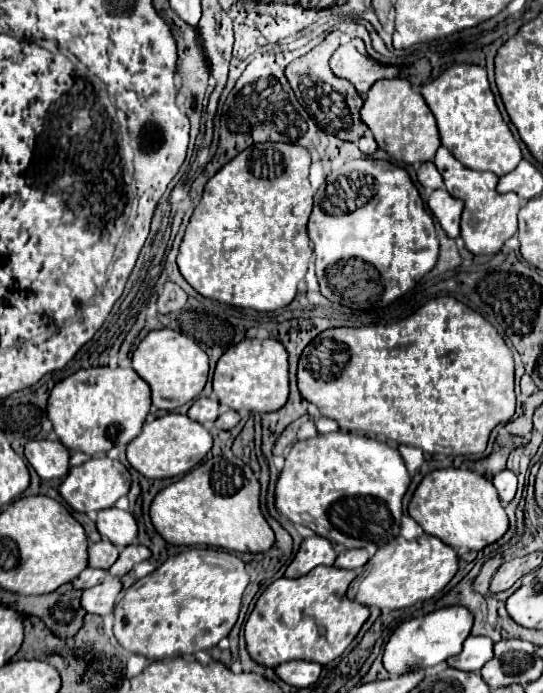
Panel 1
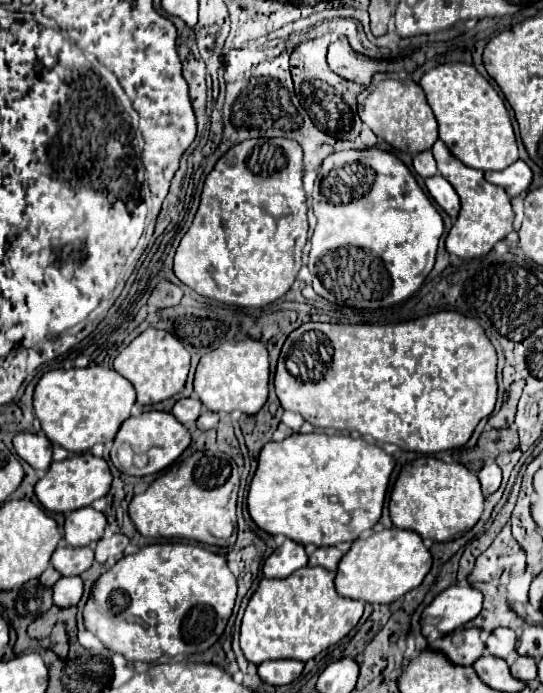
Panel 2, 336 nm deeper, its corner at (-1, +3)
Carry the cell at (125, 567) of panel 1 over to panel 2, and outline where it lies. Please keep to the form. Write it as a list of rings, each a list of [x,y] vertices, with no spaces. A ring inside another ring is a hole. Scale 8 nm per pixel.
[[[116,533],[110,539],[100,539],[96,547],[96,561],[106,563],[110,557],[120,557],[128,547],[128,543],[130,543],[128,537],[122,533]]]

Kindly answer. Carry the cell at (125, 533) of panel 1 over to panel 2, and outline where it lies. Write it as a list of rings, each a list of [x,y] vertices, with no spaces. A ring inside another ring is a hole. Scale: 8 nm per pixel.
[[[82,507],[72,511],[66,517],[64,523],[64,541],[72,547],[84,547],[84,545],[96,545],[104,531],[106,531],[106,515],[92,509],[92,507]]]

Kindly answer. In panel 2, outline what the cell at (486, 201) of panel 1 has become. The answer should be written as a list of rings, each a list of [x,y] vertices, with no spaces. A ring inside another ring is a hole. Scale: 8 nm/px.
[[[442,141],[434,143],[432,153],[438,163],[438,173],[458,191],[458,197],[462,201],[460,215],[446,237],[448,253],[458,255],[460,259],[472,259],[472,257],[486,255],[500,239],[504,239],[514,229],[514,209],[512,209],[510,197],[506,195],[502,187],[488,183],[484,179],[484,171],[472,169],[460,163],[460,159],[456,159]]]

